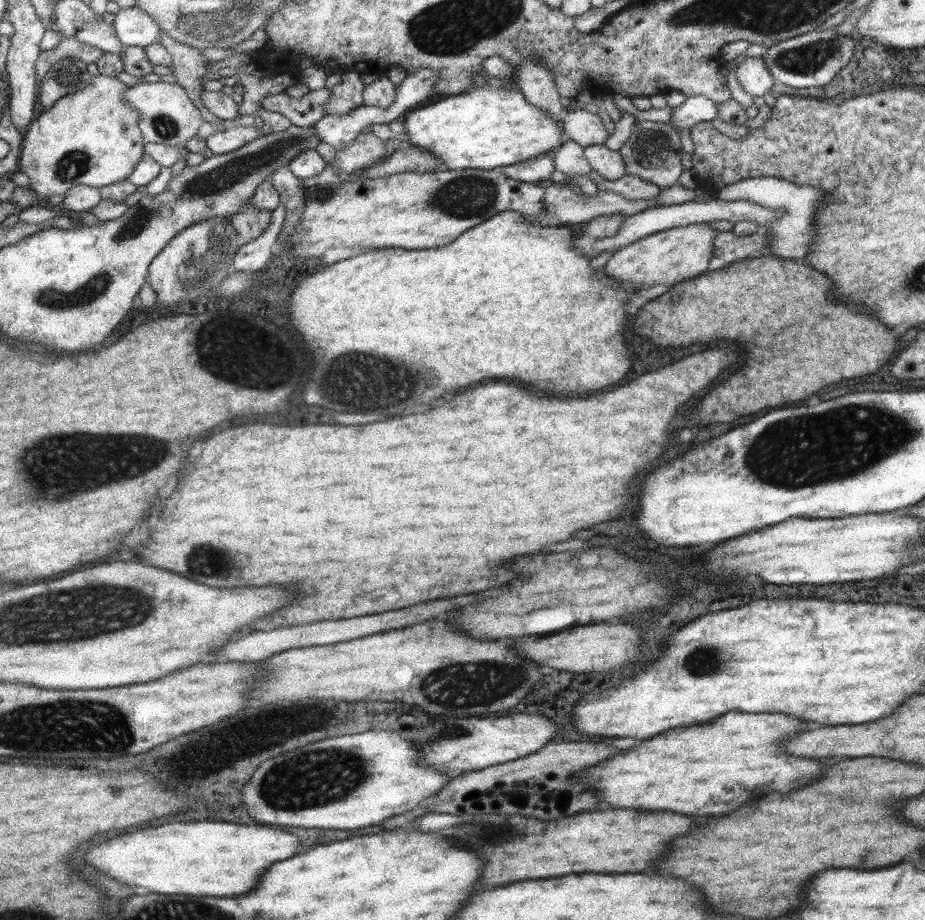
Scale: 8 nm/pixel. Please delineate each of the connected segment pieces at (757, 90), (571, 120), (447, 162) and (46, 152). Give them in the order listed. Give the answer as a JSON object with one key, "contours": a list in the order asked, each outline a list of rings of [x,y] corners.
{"contours":[[[[744,58],[735,70],[735,80],[749,96],[763,96],[773,86],[773,77],[761,58]]],[[[581,106],[569,109],[562,120],[561,128],[569,136],[569,140],[582,147],[601,144],[609,136],[601,119]]],[[[508,78],[488,82],[484,87],[471,85],[464,92],[410,111],[405,114],[403,126],[408,142],[430,152],[447,170],[491,170],[561,146],[557,123],[544,110],[529,104],[515,81]]],[[[99,74],[94,76],[94,80],[85,90],[64,96],[53,108],[46,109],[38,115],[37,120],[25,130],[21,153],[20,172],[25,173],[30,179],[31,189],[44,197],[55,194],[65,196],[72,188],[79,185],[103,188],[125,180],[132,174],[146,153],[146,142],[139,126],[140,112],[122,100],[128,88],[117,77]]]]}

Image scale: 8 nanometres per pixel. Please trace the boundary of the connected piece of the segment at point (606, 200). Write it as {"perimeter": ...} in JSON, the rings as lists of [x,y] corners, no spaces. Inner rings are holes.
{"perimeter":[[[553,182],[545,189],[545,196],[543,198],[543,210],[554,215],[554,219],[548,223],[549,227],[563,227],[578,222],[591,220],[597,216],[603,215],[633,215],[641,212],[644,208],[658,207],[661,204],[656,204],[654,200],[627,200],[623,196],[619,196],[614,192],[607,192],[606,190],[598,190],[595,197],[587,197],[586,195],[577,195],[567,185],[563,183]]]}

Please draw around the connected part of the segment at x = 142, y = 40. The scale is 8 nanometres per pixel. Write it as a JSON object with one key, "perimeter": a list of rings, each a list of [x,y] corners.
{"perimeter":[[[139,7],[119,10],[113,25],[123,46],[141,46],[145,48],[153,43],[161,43],[162,28]]]}

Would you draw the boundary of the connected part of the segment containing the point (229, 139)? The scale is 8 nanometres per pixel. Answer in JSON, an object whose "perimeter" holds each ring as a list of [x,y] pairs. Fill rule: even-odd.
{"perimeter":[[[257,120],[256,123],[247,126],[241,125],[232,127],[225,131],[219,131],[206,139],[209,154],[225,154],[246,144],[263,135],[261,132],[262,123]]]}

